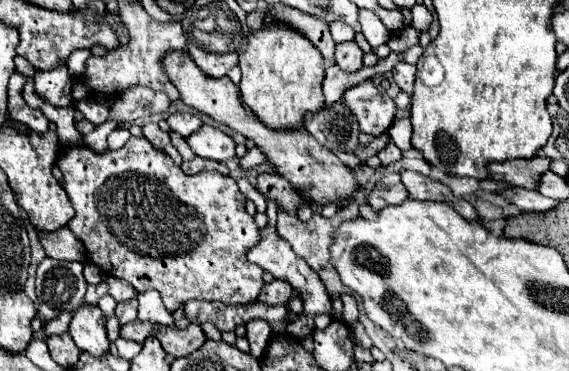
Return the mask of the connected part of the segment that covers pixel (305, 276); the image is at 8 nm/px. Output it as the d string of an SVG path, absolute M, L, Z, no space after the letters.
M268 206L268 208L266 208L268 224L266 224L264 230L260 230L260 240L258 240L258 244L256 244L252 250L248 250L246 256L248 256L250 262L258 264L262 270L268 270L274 278L280 278L280 280L290 282L292 288L302 296L302 300L304 300L304 312L302 312L298 318L294 318L294 320L288 324L288 328L286 328L286 334L288 334L288 336L292 334L296 340L302 340L302 338L306 338L308 334L312 334L312 330L314 330L314 316L316 316L316 314L330 314L332 302L330 302L330 296L328 296L328 292L326 292L322 280L318 278L318 274L316 274L300 256L294 254L294 250L288 246L286 240L282 240L282 238L278 236L278 232L276 232L276 214L278 214L278 212L276 212L276 210L278 210L278 208L274 208L274 206Z

